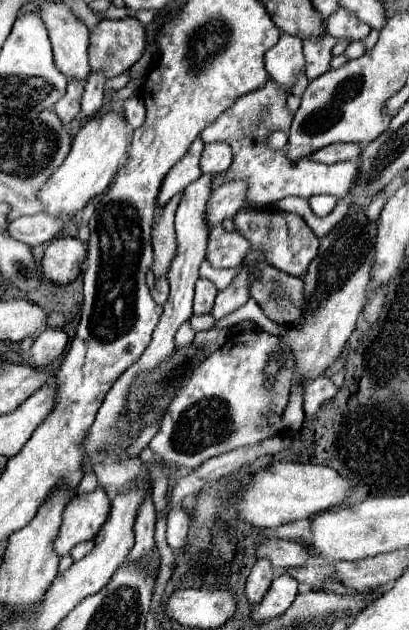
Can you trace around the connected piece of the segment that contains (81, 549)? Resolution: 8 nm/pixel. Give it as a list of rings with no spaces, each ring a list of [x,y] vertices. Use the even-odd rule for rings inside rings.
[[[88,540],[88,542],[80,542],[80,544],[76,544],[74,546],[74,550],[70,552],[70,556],[72,556],[72,560],[74,562],[78,562],[78,560],[82,560],[90,550],[92,550],[92,546],[94,546],[94,542],[92,540]]]

